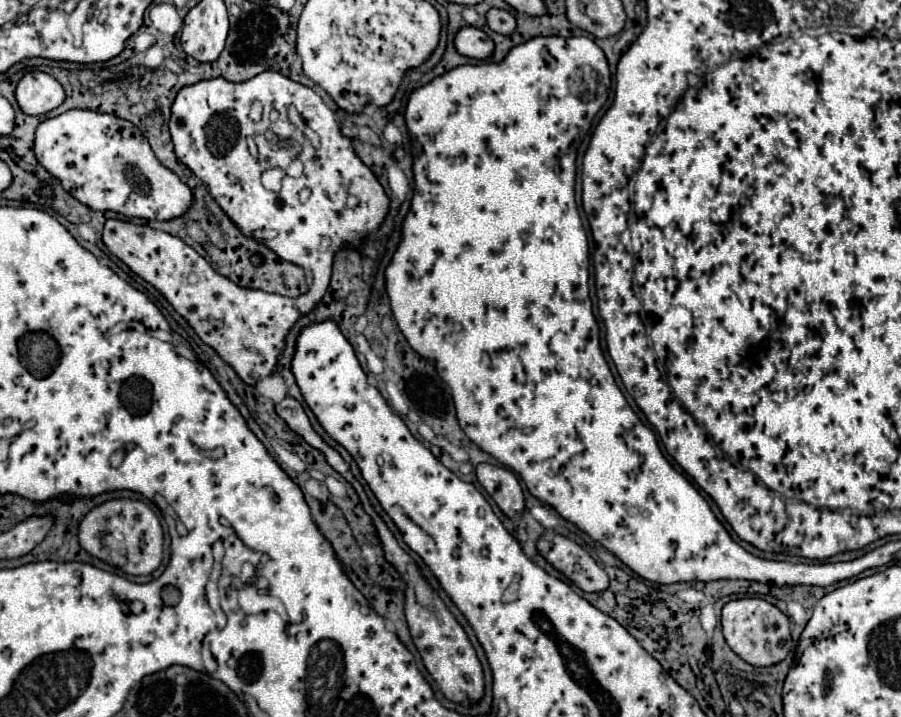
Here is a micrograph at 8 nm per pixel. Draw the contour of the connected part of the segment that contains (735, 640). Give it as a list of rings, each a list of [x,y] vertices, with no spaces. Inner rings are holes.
[[[735,599],[723,607],[721,615],[723,635],[727,645],[747,663],[755,667],[769,667],[783,661],[793,645],[789,619],[771,603],[763,599]]]

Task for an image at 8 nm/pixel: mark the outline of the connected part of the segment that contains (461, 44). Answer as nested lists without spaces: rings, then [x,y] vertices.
[[[461,27],[455,35],[455,49],[465,57],[485,59],[493,53],[493,41],[477,27]]]

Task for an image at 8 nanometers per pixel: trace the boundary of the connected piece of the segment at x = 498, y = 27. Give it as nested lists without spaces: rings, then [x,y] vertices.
[[[491,9],[487,11],[487,25],[495,33],[509,35],[515,29],[515,17],[503,9]]]

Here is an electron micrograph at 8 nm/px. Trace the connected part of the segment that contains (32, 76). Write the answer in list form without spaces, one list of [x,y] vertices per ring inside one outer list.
[[[25,73],[17,83],[15,97],[23,113],[43,115],[63,103],[65,91],[61,83],[47,73]]]

